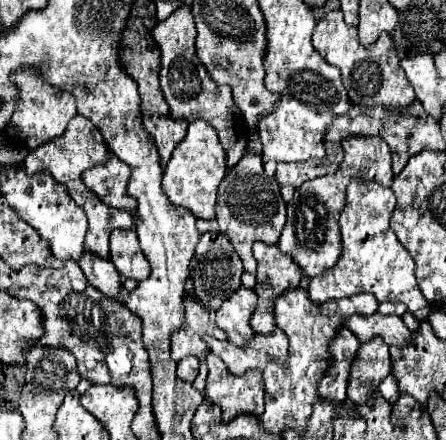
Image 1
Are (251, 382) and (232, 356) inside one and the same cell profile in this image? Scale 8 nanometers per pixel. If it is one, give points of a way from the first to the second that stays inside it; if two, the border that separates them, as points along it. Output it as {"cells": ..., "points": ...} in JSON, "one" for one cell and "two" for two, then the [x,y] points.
{"cells":"two","points":[[210,351],[214,355],[219,356],[235,376],[245,375],[251,370],[262,371]]}

